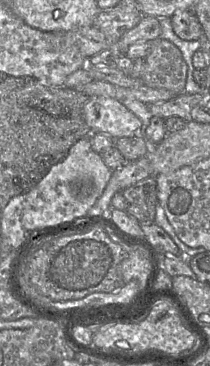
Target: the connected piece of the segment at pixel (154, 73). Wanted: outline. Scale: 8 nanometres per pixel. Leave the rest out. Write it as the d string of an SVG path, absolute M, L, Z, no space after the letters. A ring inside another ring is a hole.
M161 37L154 40L145 62L143 85L164 88L176 96L184 93L188 68L176 45Z

